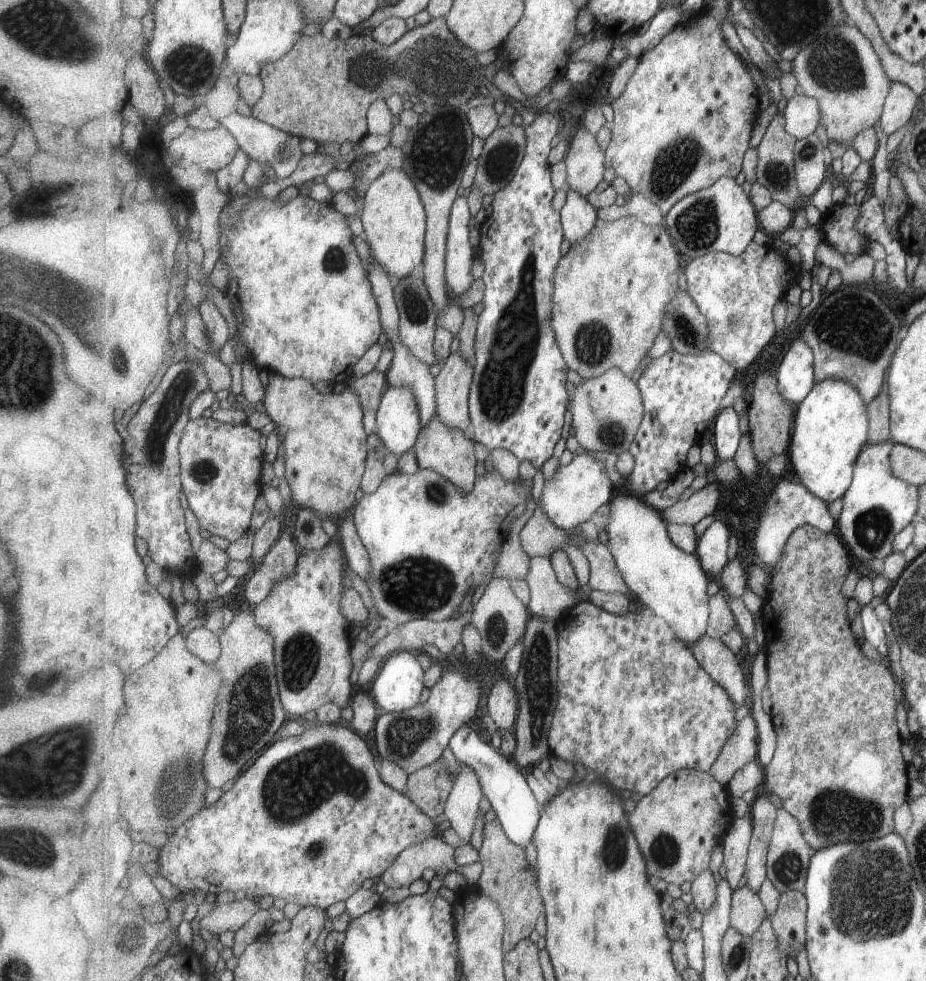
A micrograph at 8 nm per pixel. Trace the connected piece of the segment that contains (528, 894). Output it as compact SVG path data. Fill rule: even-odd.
M497 816L485 825L483 844L479 852L479 861L483 866L483 870L476 884L478 884L481 893L491 897L499 904L504 914L506 924L504 952L507 954L519 942L531 936L539 916L545 912L544 898L541 896L537 883L539 869L529 865L529 860L525 856L525 847L519 846L508 837ZM535 873L536 881L533 880L533 874Z

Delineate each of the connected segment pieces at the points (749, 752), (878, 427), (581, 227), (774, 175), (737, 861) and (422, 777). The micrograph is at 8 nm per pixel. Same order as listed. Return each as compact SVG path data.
M747 715L739 721L738 729L727 741L710 773L722 785L727 786L740 768L757 761L759 744L757 721L754 716Z
M887 378L883 390L868 404L868 411L870 414L869 445L876 445L892 438L890 386Z
M567 188L567 199L560 211L564 236L571 245L582 241L594 229L598 210L577 189Z
M784 114L774 116L761 144L757 147L760 159L757 165L756 178L766 187L769 187L775 201L786 204L795 210L797 200L801 198L802 192L796 177L796 144L798 138L789 134L785 128L786 120Z
M751 813L736 817L721 840L726 868L726 879L736 891L741 888L741 878L746 876L749 847L752 841L754 820Z
M435 761L432 765L407 776L410 779L403 794L413 799L413 802L431 818L441 819L441 814L447 812L445 804L448 804L449 795L456 783L446 762Z

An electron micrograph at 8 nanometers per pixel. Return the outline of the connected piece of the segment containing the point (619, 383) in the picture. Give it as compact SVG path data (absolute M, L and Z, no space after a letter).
M613 367L605 371L601 376L584 379L580 385L575 386L575 392L570 403L570 411L573 414L571 425L574 427L574 436L583 449L595 453L601 451L602 453L620 455L622 452L630 450L646 410L643 393L638 382L631 380L631 377L627 376L623 370Z

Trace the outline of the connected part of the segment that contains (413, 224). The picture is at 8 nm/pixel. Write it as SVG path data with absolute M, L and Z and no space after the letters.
M388 168L368 184L361 222L372 254L397 280L422 270L426 255L428 214L416 182L405 169Z

